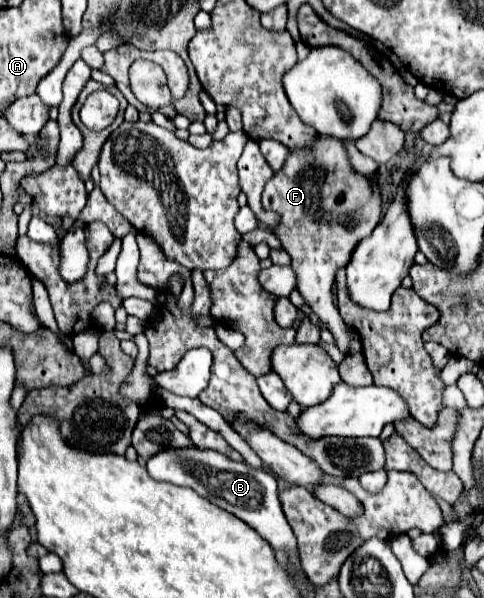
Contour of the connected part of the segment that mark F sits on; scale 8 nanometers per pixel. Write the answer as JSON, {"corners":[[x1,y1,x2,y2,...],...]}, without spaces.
{"corners":[[321,135,311,149,291,153,285,167,269,179,263,191,263,209,275,211,281,217,273,233,291,255,297,289,319,321,331,331,343,355,349,351,351,337,333,303,335,273,349,263,355,245,381,221,381,195,369,187,371,183,365,177,347,161,343,141]]}

